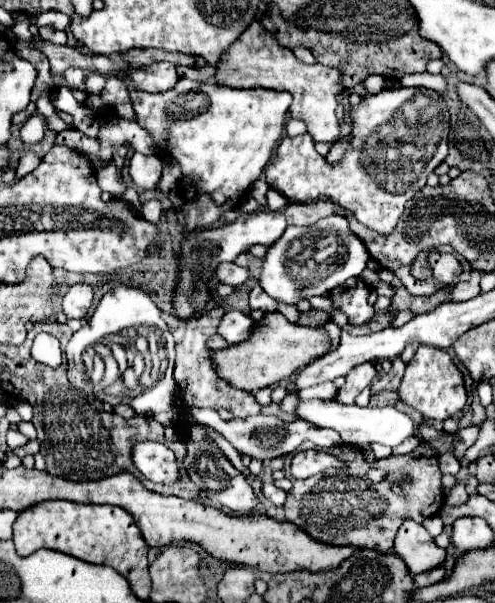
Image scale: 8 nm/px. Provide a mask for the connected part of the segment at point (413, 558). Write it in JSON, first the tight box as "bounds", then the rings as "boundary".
{"bounds":[393,519,445,575],"boundary":[[[411,519],[401,525],[393,553],[403,559],[411,575],[429,571],[445,561],[445,549],[439,549],[427,529],[421,523],[413,523]]]}

